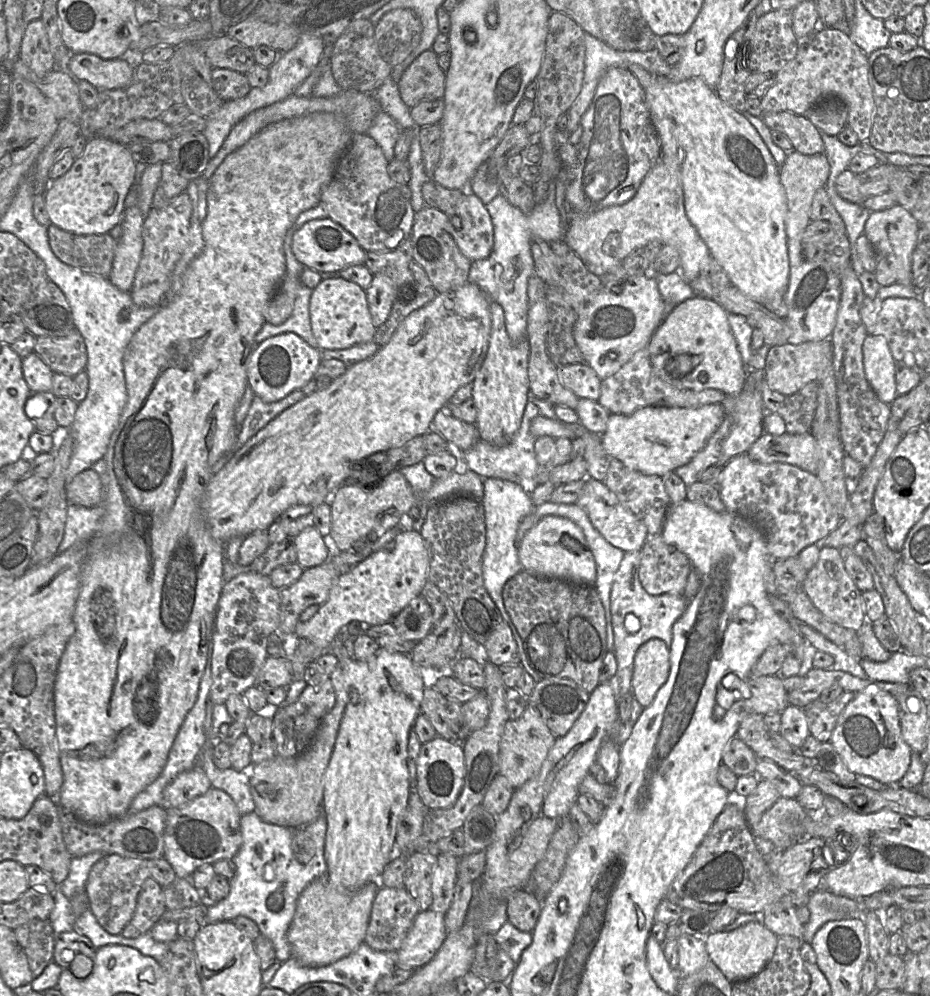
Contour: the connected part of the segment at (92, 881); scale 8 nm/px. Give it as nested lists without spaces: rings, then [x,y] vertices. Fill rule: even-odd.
[[[109,854],[92,866],[85,886],[89,899],[89,910],[108,933],[121,934],[132,919],[141,887],[144,881],[151,876],[148,861]]]

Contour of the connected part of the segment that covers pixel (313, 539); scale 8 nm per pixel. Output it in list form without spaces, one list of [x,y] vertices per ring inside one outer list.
[[[315,526],[305,528],[293,541],[297,563],[304,569],[322,565],[333,553]]]

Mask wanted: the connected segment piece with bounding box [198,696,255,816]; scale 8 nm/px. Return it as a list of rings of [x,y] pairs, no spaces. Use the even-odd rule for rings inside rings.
[[[209,696],[206,703],[206,716],[204,721],[208,741],[200,752],[198,765],[205,771],[211,787],[225,791],[233,799],[242,816],[255,811],[255,804],[250,791],[249,772],[238,772],[232,767],[220,770],[213,763],[213,744],[216,741],[211,738],[213,706]]]

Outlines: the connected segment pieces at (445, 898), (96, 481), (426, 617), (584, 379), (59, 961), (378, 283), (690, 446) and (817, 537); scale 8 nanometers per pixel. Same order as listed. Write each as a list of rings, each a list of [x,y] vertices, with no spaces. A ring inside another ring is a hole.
[[[447,852],[438,854],[438,864],[432,879],[432,904],[430,909],[446,914],[454,897],[458,879],[457,868],[459,858]]]
[[[91,468],[86,469],[65,485],[69,504],[94,508],[104,502],[104,487],[99,475]]]
[[[418,595],[392,619],[391,623],[403,639],[418,642],[433,628],[431,607],[422,595]]]
[[[587,363],[565,365],[560,368],[560,376],[563,385],[577,397],[593,401],[599,399],[602,379]]]
[[[73,929],[56,937],[53,961],[62,969],[67,969],[70,967],[75,954],[84,954],[94,960],[95,953],[96,948],[91,941]]]
[[[373,274],[370,287],[366,290],[373,325],[378,328],[388,319],[396,296],[393,280],[386,274]]]
[[[721,403],[693,408],[648,406],[630,415],[610,414],[601,439],[606,452],[630,469],[663,477],[690,462],[721,425],[724,417]]]
[[[747,454],[736,456],[723,467],[718,489],[726,511],[752,521],[761,529],[772,561],[798,556],[807,546],[822,542],[843,520],[829,502],[819,478],[787,463],[763,464],[752,460]]]

